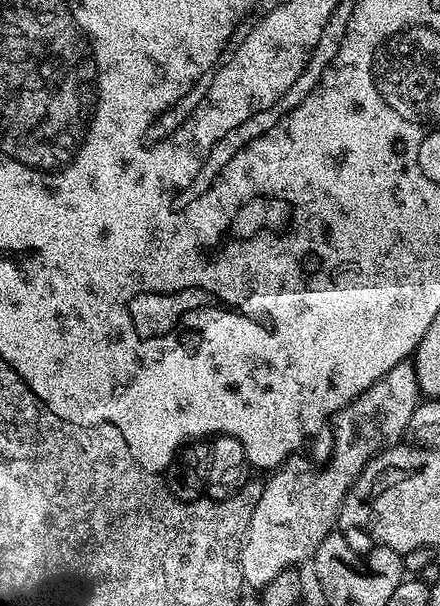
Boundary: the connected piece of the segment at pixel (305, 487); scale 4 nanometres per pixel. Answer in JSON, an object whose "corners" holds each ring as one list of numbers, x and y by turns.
{"corners":[[403,362,392,366,392,370,384,374,384,378,368,386,368,390,360,393,355,400,348,406,344,406,332,418,334,450,326,468,314,473,298,473,297,466,294,462,290,462,278,468,271,475,274,477,270,481,265,481,262,494,252,510,252,522,248,522,246,538,242,542,242,553,238,556,238,565,242,568,242,579,249,587,251,584,256,588,254,590,262,590,277,575,301,565,301,560,309,561,313,557,320,542,324,542,324,538,335,531,344,498,356,482,358,475,364,470,364,466,368,466,373,456,378,456,386,448,393,448,406,436,406,428,402,425,402,420,410,420,419,403,420,393,413,363]]}

